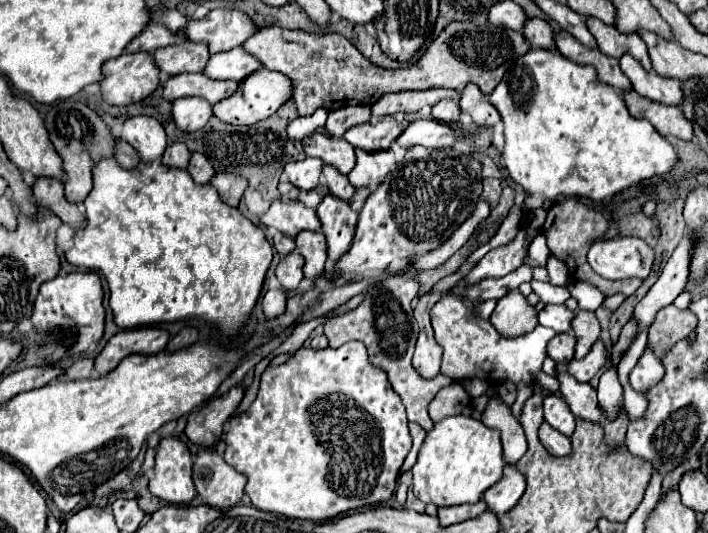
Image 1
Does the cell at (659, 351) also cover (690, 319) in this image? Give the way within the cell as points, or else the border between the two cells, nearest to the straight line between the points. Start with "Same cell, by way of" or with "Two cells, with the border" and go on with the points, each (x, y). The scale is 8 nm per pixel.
Same cell, by way of (668, 329)

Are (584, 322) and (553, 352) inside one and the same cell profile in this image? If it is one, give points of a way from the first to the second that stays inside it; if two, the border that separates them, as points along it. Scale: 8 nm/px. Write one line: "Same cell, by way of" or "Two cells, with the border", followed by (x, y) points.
Two cells, with the border (571, 331), (573, 331), (576, 337), (574, 359)

